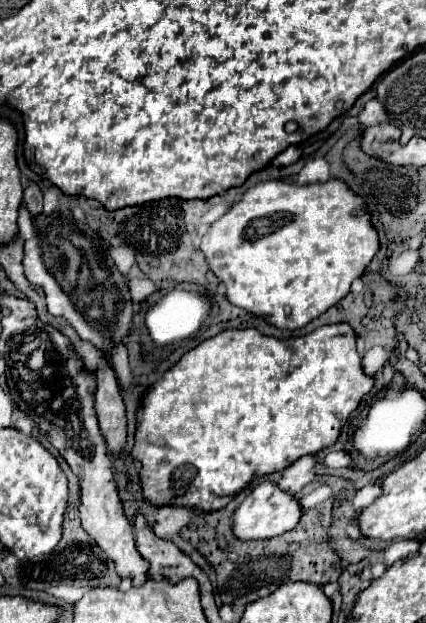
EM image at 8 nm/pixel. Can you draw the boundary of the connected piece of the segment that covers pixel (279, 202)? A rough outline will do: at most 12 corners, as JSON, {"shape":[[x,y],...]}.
{"shape":[[269,180],[199,250],[229,304],[297,330],[377,254],[341,180]]}

